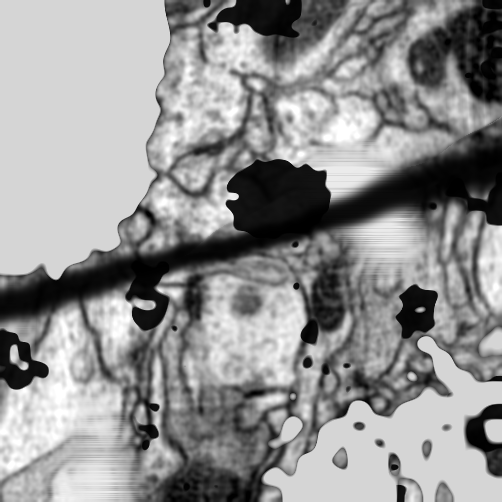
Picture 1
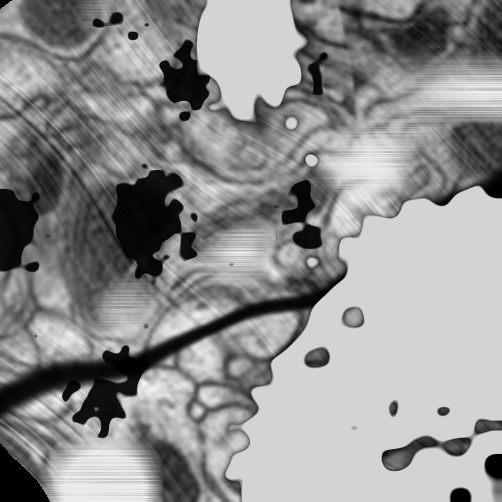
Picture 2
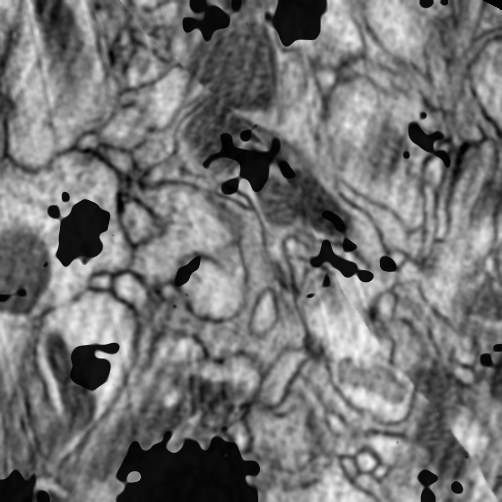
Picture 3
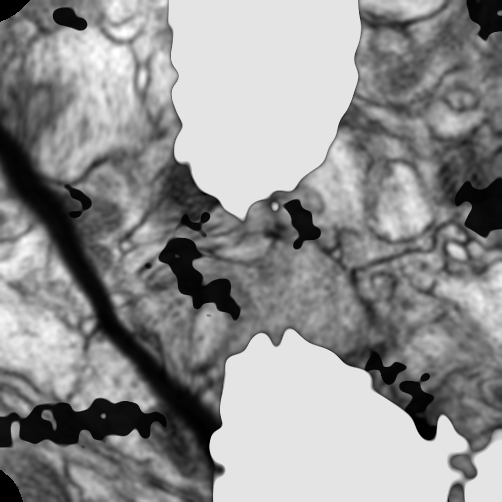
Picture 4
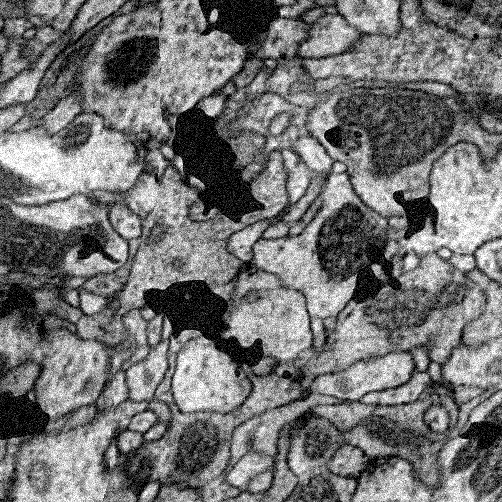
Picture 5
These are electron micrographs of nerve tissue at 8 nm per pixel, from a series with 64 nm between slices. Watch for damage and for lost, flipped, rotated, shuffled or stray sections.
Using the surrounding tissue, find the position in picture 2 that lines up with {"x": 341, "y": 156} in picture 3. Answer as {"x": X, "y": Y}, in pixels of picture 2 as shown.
{"x": 251, "y": 160}

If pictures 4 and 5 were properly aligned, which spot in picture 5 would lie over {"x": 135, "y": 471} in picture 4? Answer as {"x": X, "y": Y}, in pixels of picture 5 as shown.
{"x": 130, "y": 5}

